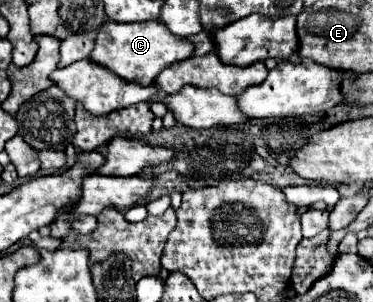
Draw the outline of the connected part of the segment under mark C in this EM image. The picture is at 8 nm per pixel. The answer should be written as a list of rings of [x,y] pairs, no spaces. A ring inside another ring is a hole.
[[[154,19],[146,23],[104,23],[96,37],[96,47],[90,59],[100,63],[102,67],[108,67],[110,71],[118,73],[128,81],[150,85],[154,83],[156,75],[162,69],[192,55],[194,55],[194,43],[190,43],[186,37],[172,35],[160,19]]]

